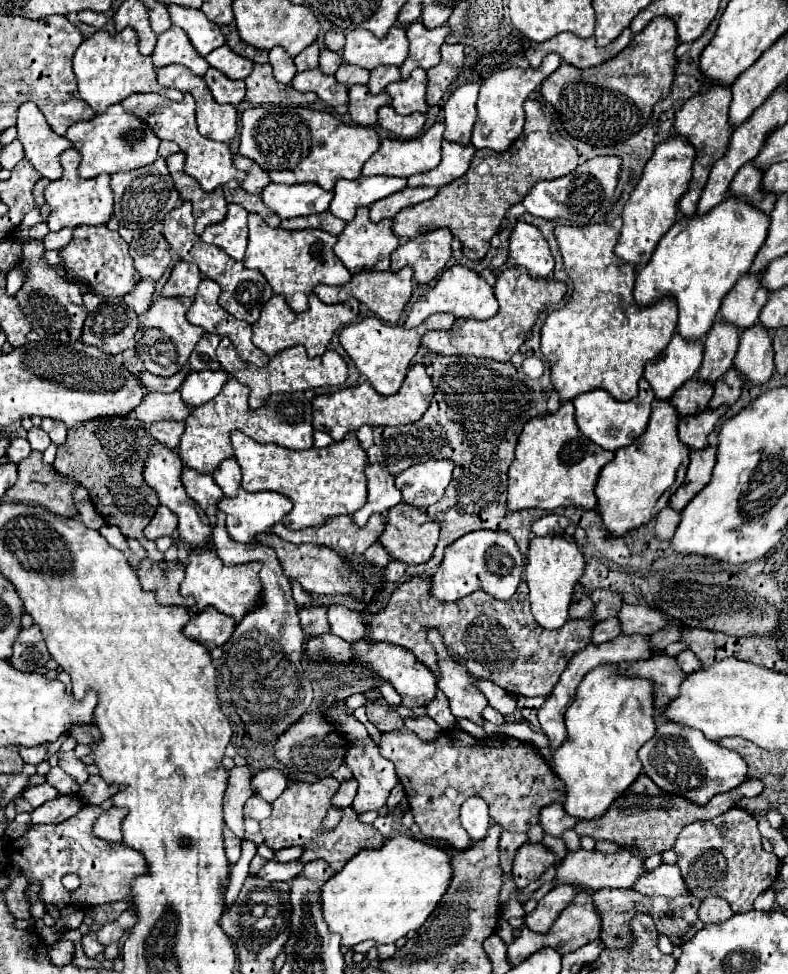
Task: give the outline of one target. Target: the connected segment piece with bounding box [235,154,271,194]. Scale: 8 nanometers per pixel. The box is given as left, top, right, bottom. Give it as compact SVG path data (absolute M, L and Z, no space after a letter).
M235 154L235 166L247 172L247 178L241 182L241 188L249 194L261 194L261 190L271 182L267 172L261 170L259 164L255 164L253 160L249 160L241 154Z

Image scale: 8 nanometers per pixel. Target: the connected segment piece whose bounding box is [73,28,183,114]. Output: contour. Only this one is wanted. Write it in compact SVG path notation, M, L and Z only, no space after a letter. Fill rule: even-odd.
M125 28L123 32L109 36L107 32L95 32L87 40L81 42L73 56L73 72L77 76L81 98L97 112L107 112L109 106L125 100L135 92L157 92L169 100L181 102L183 94L175 88L165 88L157 82L155 66L149 56L139 52L139 40L133 28Z

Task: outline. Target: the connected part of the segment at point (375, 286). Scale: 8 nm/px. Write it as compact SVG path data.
M405 266L403 270L399 272L391 272L391 270L385 270L385 272L359 272L359 274L353 274L351 282L343 284L343 286L317 286L313 292L325 302L325 304L339 304L339 302L345 302L349 298L357 298L361 304L365 304L377 318L385 320L385 322L397 322L411 298L411 292L413 292L413 282L411 282L411 276L413 276L413 270L409 266Z

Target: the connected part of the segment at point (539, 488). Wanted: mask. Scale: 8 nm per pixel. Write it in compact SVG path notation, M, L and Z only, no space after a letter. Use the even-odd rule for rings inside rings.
M567 402L561 404L555 414L545 414L525 424L517 440L515 458L509 468L507 506L511 512L519 512L525 508L555 510L559 506L593 510L597 506L595 484L599 472L607 462L613 460L615 454L583 438L575 424L573 412L573 404Z

